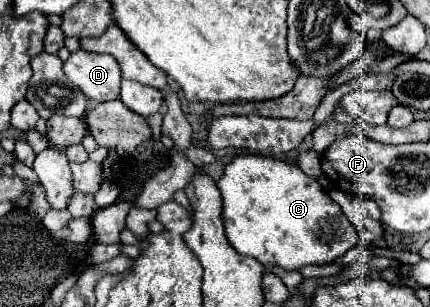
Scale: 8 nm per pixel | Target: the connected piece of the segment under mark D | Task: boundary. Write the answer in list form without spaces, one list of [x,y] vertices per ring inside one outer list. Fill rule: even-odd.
[[[79,49],[65,61],[63,71],[91,101],[101,103],[119,99],[121,73],[119,63],[111,55]]]

